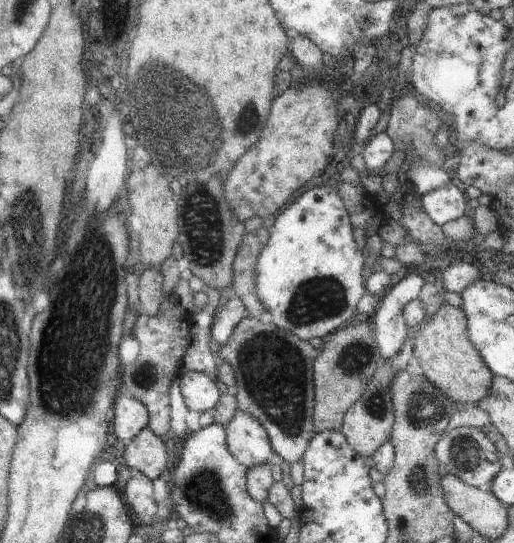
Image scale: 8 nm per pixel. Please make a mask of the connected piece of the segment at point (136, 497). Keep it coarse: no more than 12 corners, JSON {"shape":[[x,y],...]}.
{"shape":[[137,471],[122,498],[144,524],[156,523],[152,480]]}

